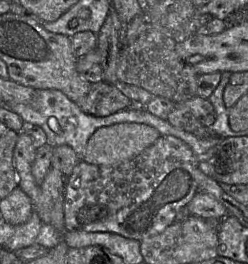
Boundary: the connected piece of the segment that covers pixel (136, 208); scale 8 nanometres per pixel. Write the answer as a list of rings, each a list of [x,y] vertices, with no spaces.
[[[165,135],[131,160],[116,166],[97,166],[80,161],[67,177],[64,197],[66,231],[91,230],[89,232],[115,233],[128,239],[142,241],[163,232],[177,221],[177,215],[187,208],[198,193],[195,170],[198,157],[181,139]]]

